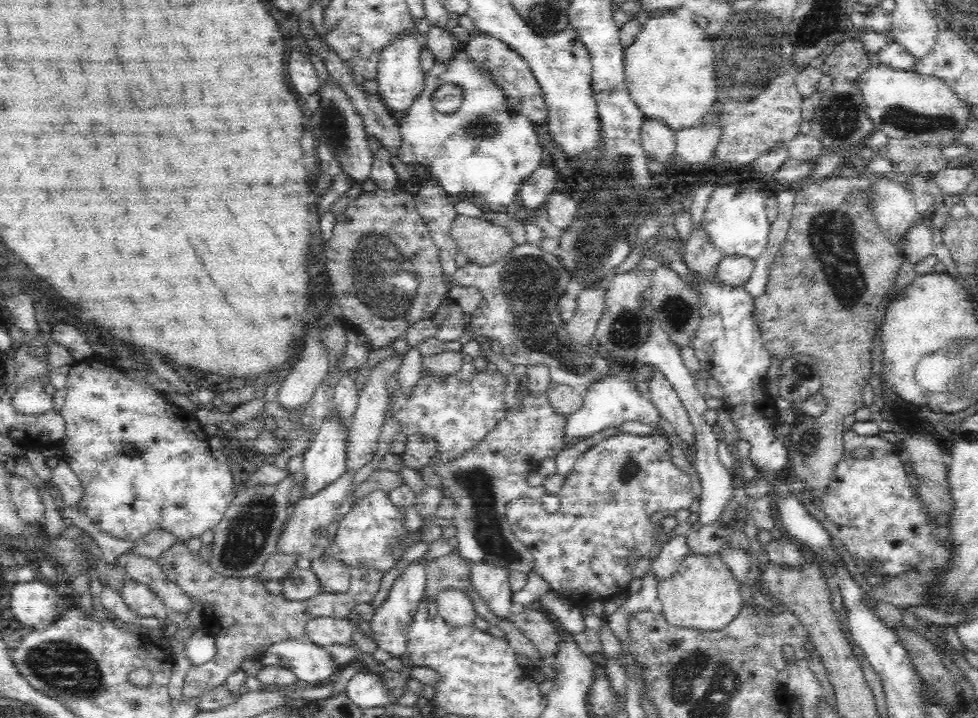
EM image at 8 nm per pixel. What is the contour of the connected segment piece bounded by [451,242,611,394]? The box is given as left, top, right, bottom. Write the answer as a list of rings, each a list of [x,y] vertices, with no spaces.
[[[525,242],[488,266],[469,262],[457,269],[451,283],[475,286],[482,292],[482,300],[471,314],[468,330],[487,338],[487,342],[499,342],[504,349],[503,358],[512,365],[547,364],[553,385],[570,386],[584,394],[588,388],[596,386],[596,382],[610,376],[611,367],[599,352],[574,344],[567,334],[559,300],[571,280],[572,273],[559,257]]]

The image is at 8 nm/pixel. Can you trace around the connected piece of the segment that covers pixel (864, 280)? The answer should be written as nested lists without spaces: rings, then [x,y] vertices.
[[[834,176],[795,194],[784,242],[772,263],[764,292],[753,300],[754,315],[770,356],[782,360],[806,354],[814,358],[820,367],[819,392],[826,398],[827,408],[824,414],[811,421],[811,425],[794,425],[787,437],[790,441],[787,451],[791,478],[806,482],[804,494],[810,500],[824,492],[824,486],[830,482],[836,464],[844,455],[844,418],[865,406],[862,395],[873,374],[870,350],[876,330],[880,330],[876,328],[878,308],[888,292],[895,290],[896,274],[903,264],[904,256],[888,241],[888,235],[878,229],[872,213],[868,211],[868,197],[864,191],[868,182],[868,178],[859,176]]]

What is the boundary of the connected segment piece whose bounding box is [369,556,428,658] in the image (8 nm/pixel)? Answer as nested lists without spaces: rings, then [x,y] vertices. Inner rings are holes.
[[[425,556],[414,559],[408,565],[405,565],[392,586],[390,586],[388,597],[375,608],[375,614],[369,622],[377,648],[396,657],[405,658],[406,635],[404,635],[402,628],[412,620],[412,614],[416,612],[416,606],[425,596],[427,566],[428,562]]]

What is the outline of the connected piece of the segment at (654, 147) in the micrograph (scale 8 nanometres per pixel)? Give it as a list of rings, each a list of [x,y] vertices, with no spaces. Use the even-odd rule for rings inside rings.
[[[674,12],[651,17],[642,24],[634,42],[623,52],[624,80],[636,106],[646,118],[641,129],[641,146],[651,159],[666,162],[675,155],[675,133],[699,125],[704,114],[716,102],[715,54],[711,38],[696,23],[695,17],[684,19]]]

